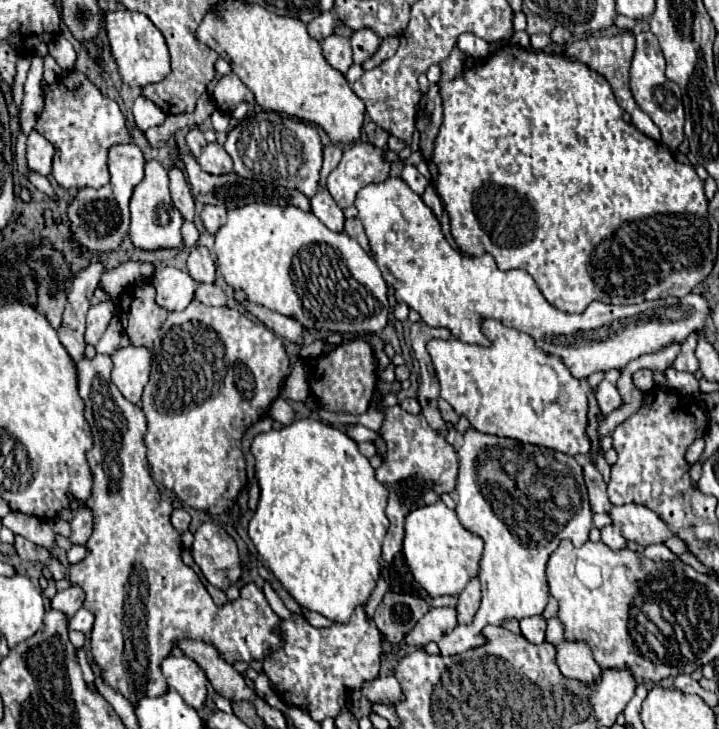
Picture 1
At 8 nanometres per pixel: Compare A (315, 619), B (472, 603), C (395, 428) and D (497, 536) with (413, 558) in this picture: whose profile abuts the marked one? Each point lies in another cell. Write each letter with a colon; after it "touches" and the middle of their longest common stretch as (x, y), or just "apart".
A: apart
B: touches (466, 585)
C: touches (405, 518)
D: touches (476, 534)

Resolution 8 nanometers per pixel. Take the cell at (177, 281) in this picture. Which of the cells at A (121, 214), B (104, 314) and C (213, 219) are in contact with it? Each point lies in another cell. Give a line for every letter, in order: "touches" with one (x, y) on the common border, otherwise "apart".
A: apart
B: apart
C: apart

